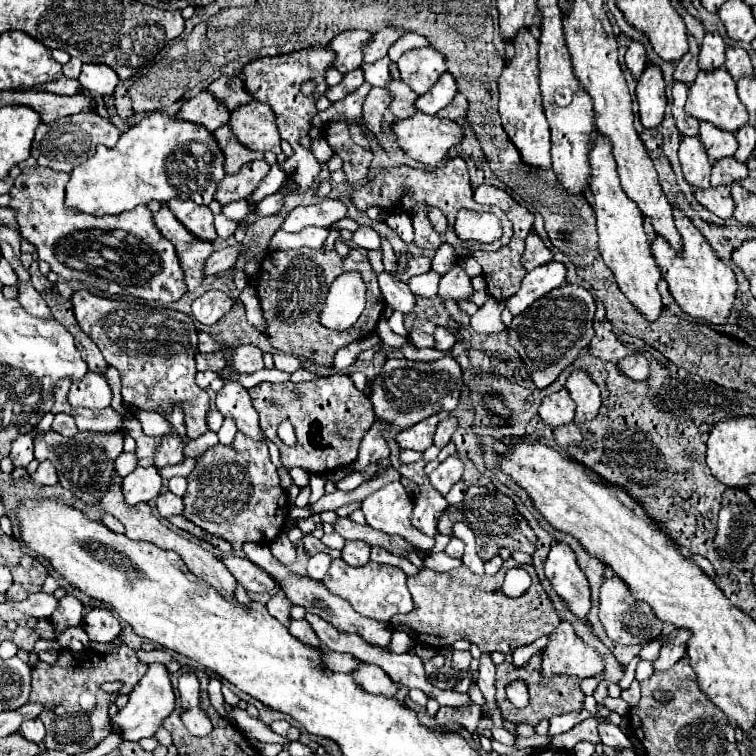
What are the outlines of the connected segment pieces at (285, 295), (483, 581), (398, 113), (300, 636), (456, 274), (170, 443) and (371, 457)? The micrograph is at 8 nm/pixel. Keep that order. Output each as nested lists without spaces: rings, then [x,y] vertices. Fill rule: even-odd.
[[[313,248],[269,252],[261,262],[261,272],[257,276],[255,288],[257,288],[257,296],[267,320],[269,342],[281,352],[311,360],[317,366],[331,366],[333,354],[339,348],[345,348],[351,342],[357,342],[373,334],[385,310],[385,300],[377,284],[377,274],[373,272],[367,256],[357,248],[351,248],[349,256],[345,258],[337,256],[335,250],[323,252],[323,250],[313,250]],[[345,270],[361,272],[367,284],[367,306],[365,306],[365,312],[355,322],[355,326],[351,326],[349,330],[329,330],[319,322],[319,314],[325,304],[331,282],[335,280],[335,276],[343,274]]]
[[[509,558],[504,561],[497,574],[477,576],[469,568],[459,566],[451,572],[433,572],[423,568],[419,574],[407,578],[407,588],[413,596],[415,608],[405,616],[393,616],[389,622],[393,630],[407,632],[417,644],[435,646],[437,650],[449,648],[455,640],[465,638],[481,648],[481,652],[501,650],[505,654],[513,652],[517,646],[535,642],[543,634],[551,634],[561,618],[553,608],[551,598],[543,590],[537,572],[531,564],[518,564]],[[521,567],[533,578],[531,588],[519,596],[511,598],[503,592],[503,580],[508,570]]]
[[[393,80],[385,88],[393,94],[393,102],[391,102],[389,110],[395,114],[397,120],[405,120],[417,112],[417,106],[413,104],[413,100],[417,98],[417,92],[407,88],[401,80]]]
[[[289,620],[289,632],[297,638],[297,640],[301,640],[301,642],[305,642],[305,644],[309,644],[309,646],[315,646],[315,648],[319,648],[321,646],[321,642],[319,642],[319,638],[315,636],[315,632],[313,632],[313,628],[311,628],[311,624],[307,622],[307,620]]]
[[[457,264],[439,282],[439,298],[443,300],[469,300],[473,292],[471,278]]]
[[[165,434],[163,436],[163,444],[157,448],[155,452],[155,466],[157,468],[165,468],[165,466],[175,466],[175,464],[183,464],[185,462],[185,454],[183,454],[185,444],[181,442],[179,436]]]
[[[375,420],[371,430],[365,434],[361,448],[359,448],[359,462],[355,464],[355,470],[361,472],[367,464],[377,462],[381,458],[389,456],[389,444],[385,444],[385,430],[389,424],[385,424],[385,420]]]

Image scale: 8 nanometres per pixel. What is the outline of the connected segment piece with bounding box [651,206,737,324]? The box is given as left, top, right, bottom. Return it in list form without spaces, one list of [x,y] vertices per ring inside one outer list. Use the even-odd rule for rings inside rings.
[[[673,206],[673,216],[675,216],[675,226],[679,228],[679,234],[683,240],[681,252],[671,248],[671,244],[667,244],[667,240],[657,234],[651,242],[653,256],[661,268],[663,278],[669,284],[669,292],[673,294],[673,298],[681,306],[681,310],[687,312],[689,316],[703,318],[711,324],[725,324],[729,310],[731,310],[731,304],[735,300],[735,292],[737,292],[735,274],[713,252],[713,246],[705,240],[705,236],[701,236],[701,230],[693,224],[691,218],[687,218],[683,214],[683,210],[679,206]]]

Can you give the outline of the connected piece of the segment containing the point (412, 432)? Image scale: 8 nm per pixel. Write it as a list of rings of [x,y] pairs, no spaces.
[[[431,416],[429,420],[421,420],[413,428],[405,428],[405,432],[397,434],[397,442],[401,448],[423,452],[433,444],[433,434],[439,424],[439,416]]]

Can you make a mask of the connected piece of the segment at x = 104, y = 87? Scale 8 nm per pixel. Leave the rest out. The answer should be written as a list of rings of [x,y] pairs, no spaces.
[[[83,64],[79,82],[89,92],[95,92],[101,96],[113,96],[119,84],[119,76],[105,64]]]

